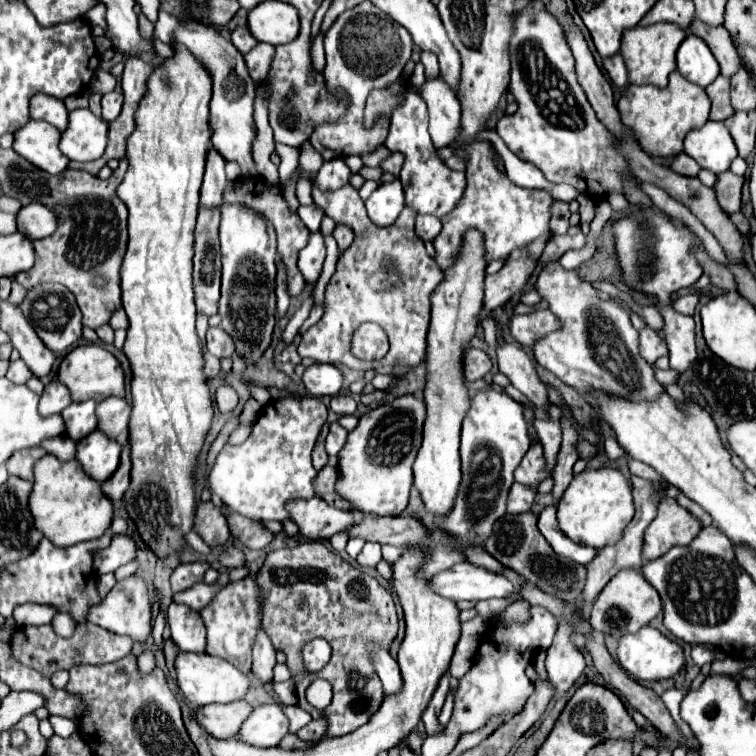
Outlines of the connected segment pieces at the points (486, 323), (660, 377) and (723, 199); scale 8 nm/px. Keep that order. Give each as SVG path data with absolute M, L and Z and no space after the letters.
M489 312L487 317L481 322L481 326L484 330L484 339L487 344L496 349L497 338L496 338L496 326L493 317L493 312Z
M652 366L652 368L654 368L654 376L656 376L658 382L662 382L662 384L676 384L678 382L676 372L672 372L672 370L660 370L656 366Z
M728 172L718 174L718 180L714 184L714 192L718 198L718 204L724 212L738 212L740 210L740 190L742 190L744 178Z

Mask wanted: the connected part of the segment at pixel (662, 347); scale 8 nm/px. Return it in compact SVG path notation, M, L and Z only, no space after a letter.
M642 328L640 330L640 356L646 360L646 362L650 362L650 364L654 364L660 356L664 356L664 354L668 354L668 348L666 348L666 344L658 338L658 334L652 330L652 328Z

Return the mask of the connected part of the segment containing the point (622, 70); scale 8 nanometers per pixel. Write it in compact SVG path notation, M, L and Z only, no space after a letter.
M622 54L604 58L604 68L606 68L610 80L612 80L618 88L626 88L626 86L628 86L628 68L626 68L626 64L624 64Z

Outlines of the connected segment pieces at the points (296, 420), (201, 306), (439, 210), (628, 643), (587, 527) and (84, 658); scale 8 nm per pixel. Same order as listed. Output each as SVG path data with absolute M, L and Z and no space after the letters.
M306 396L302 400L296 398L282 398L272 400L266 404L258 420L254 422L252 434L246 442L238 446L226 444L220 454L214 460L214 466L210 470L210 492L218 496L230 510L254 520L254 522L268 522L268 520L290 520L290 514L286 510L286 502L290 500L310 500L316 496L314 478L316 470L312 466L310 452L316 444L316 438L328 418L328 408L314 396Z
M220 208L200 210L194 244L194 294L196 308L208 316L218 312L220 298Z
M406 90L402 94L400 104L392 112L392 124L384 144L394 152L402 152L406 158L404 168L400 172L400 182L404 184L404 194L406 194L406 206L414 208L418 214L432 214L438 218L442 218L456 206L466 188L464 172L448 170L438 160L436 148L428 136L428 110L424 100L416 92Z
M650 624L642 626L638 632L634 634L624 634L618 640L618 664L622 666L622 670L626 670L632 678L636 680L662 680L662 678L672 678L674 674L678 674L684 668L684 652L682 648L668 640L660 630L652 628Z
M590 468L576 474L558 504L558 522L562 532L570 540L584 546L592 546L596 550L608 544L616 544L616 540L620 540L624 528L632 518L634 518L632 484L616 468L598 468L598 470Z
M92 622L76 624L76 630L70 638L62 638L54 632L50 624L42 626L18 626L14 638L10 640L10 650L16 662L38 670L42 676L50 678L56 670L70 670L76 664L108 664L116 662L132 652L132 640L128 636L116 636Z

